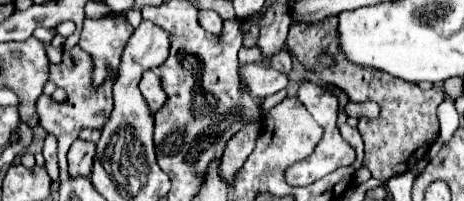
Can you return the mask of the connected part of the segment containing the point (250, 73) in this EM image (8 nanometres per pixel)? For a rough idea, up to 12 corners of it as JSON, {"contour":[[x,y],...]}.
{"contour":[[264,64],[240,68],[250,94],[270,96],[288,86],[286,74]]}

